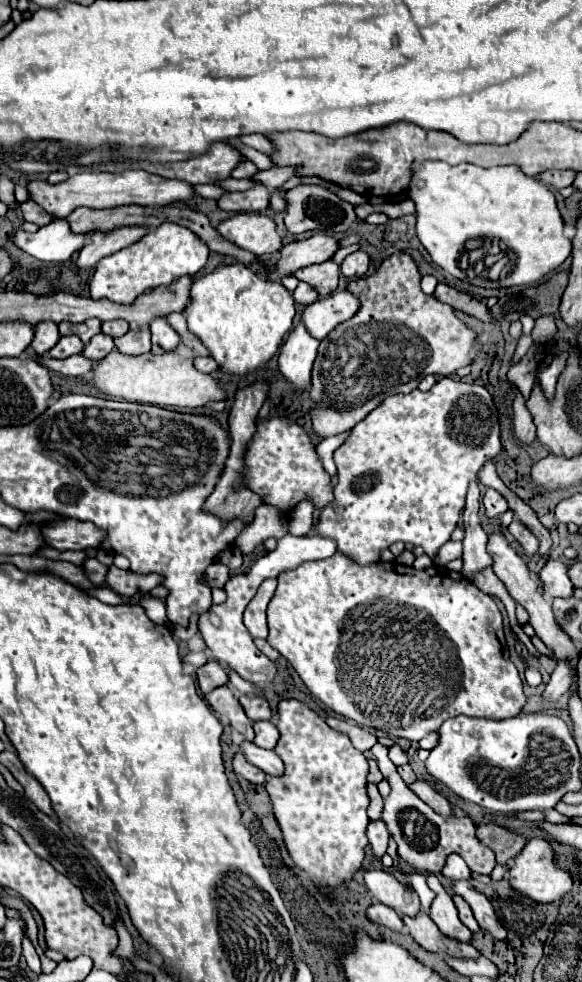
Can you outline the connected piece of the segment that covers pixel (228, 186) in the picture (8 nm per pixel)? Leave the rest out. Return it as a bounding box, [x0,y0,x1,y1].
[216,178,256,192]

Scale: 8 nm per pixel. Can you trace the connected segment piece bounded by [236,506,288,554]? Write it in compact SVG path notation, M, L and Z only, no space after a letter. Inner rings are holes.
M260 506L252 524L236 538L236 546L242 554L250 554L266 538L282 538L284 534L288 534L288 522L280 516L280 512L272 506Z

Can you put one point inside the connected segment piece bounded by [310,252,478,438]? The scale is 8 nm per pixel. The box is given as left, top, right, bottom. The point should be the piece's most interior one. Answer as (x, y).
(399, 335)

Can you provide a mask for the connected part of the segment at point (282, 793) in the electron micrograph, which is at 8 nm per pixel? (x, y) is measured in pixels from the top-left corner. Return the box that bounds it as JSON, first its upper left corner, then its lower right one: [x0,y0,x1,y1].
[266,700,368,894]

